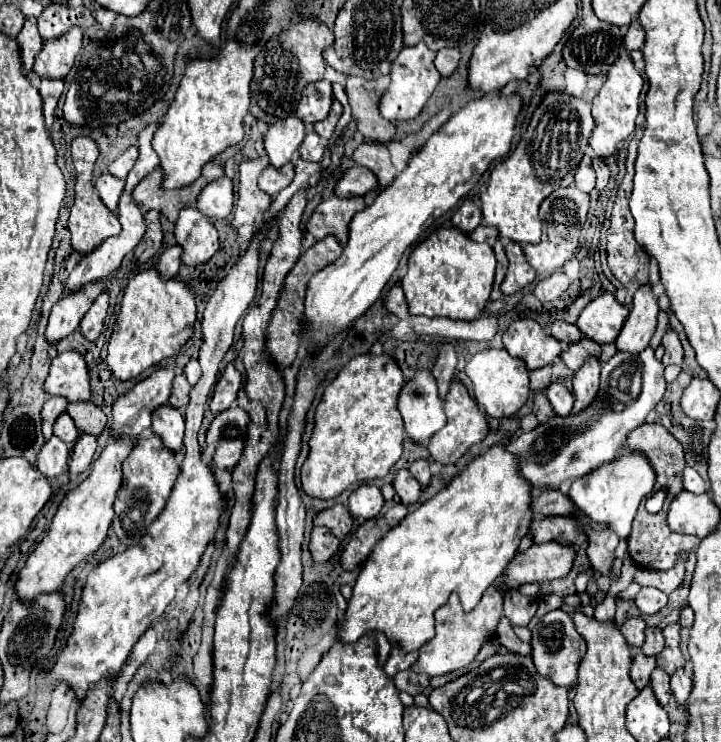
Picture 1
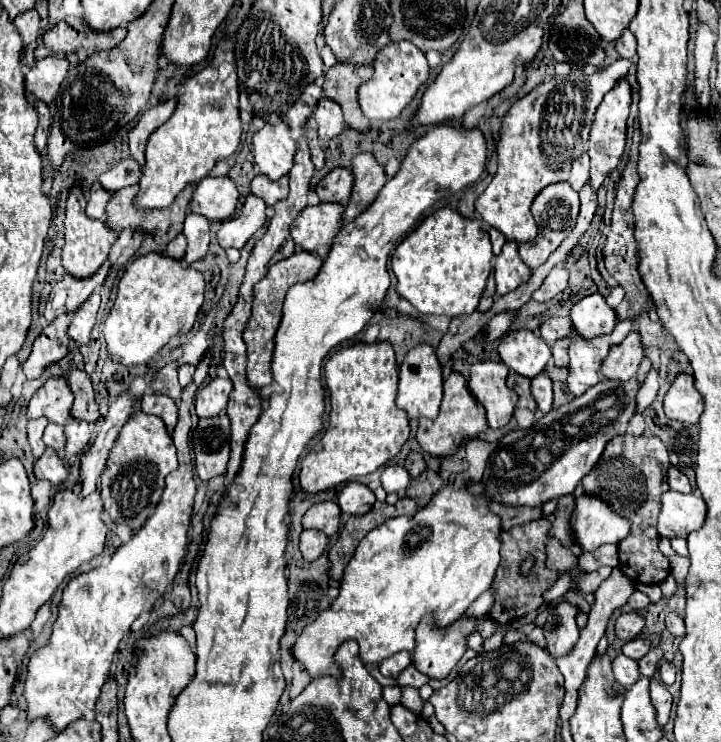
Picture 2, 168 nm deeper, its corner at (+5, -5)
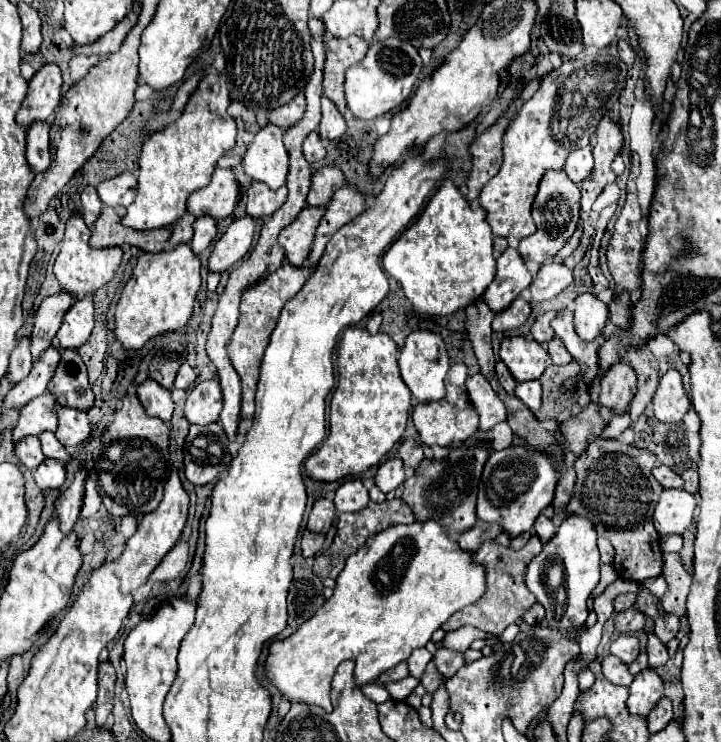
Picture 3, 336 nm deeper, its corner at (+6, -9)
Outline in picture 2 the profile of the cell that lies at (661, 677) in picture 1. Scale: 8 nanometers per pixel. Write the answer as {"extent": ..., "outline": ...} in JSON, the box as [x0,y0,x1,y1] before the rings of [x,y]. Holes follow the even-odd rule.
{"extent":[650,678,672,726],"outline":[[[652,678],[650,682],[650,696],[652,696],[652,706],[656,708],[656,720],[660,726],[664,726],[670,718],[670,708],[672,708],[672,694],[668,692],[668,688]]]}

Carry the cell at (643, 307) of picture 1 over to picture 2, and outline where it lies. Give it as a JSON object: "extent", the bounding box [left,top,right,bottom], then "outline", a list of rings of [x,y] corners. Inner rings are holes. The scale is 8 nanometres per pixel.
{"extent":[602,334,644,382],"outline":[[[628,334],[618,346],[612,346],[606,362],[602,364],[602,376],[616,382],[628,382],[636,376],[644,358],[640,334]]]}

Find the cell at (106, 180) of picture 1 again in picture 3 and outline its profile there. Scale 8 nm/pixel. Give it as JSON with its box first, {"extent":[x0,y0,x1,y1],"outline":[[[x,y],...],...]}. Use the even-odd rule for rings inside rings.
{"extent":[81,186,103,226],"outline":[[[87,186],[83,190],[81,204],[83,204],[83,218],[85,218],[87,226],[93,226],[95,220],[99,218],[99,214],[101,214],[101,208],[103,208],[103,202],[99,200],[99,194],[93,186]]]}

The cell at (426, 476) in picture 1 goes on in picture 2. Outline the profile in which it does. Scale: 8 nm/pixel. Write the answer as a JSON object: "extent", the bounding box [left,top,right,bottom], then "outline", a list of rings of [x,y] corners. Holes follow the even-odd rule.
{"extent":[404,452,426,478],"outline":[[[410,452],[408,458],[406,458],[406,462],[404,462],[404,466],[406,466],[406,470],[410,472],[412,478],[418,478],[426,470],[426,462],[424,462],[424,458],[422,458],[420,452]]]}

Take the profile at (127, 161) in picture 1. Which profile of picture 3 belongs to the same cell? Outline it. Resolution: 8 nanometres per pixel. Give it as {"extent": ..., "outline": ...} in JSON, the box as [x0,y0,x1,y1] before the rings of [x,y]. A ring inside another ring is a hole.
{"extent":[97,172,137,206],"outline":[[[131,172],[119,174],[97,184],[97,192],[105,206],[129,206],[137,196],[137,178]]]}

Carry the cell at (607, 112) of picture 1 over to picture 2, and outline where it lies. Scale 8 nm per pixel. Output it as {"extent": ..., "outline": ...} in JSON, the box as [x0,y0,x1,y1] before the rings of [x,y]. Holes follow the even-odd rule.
{"extent":[588,80,632,192],"outline":[[[620,80],[618,86],[612,88],[604,96],[604,100],[602,100],[602,104],[600,104],[600,108],[598,108],[596,116],[594,116],[592,130],[590,130],[590,140],[588,140],[588,154],[590,154],[590,162],[592,162],[590,164],[590,182],[588,184],[590,184],[590,188],[594,192],[598,192],[602,180],[618,166],[618,162],[620,162],[620,158],[624,154],[626,120],[628,120],[628,112],[630,112],[630,100],[632,100],[630,84],[626,80]]]}

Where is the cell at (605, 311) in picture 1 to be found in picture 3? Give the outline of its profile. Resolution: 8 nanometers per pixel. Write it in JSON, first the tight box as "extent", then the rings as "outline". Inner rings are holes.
{"extent":[575,294,609,342],"outline":[[[579,294],[575,298],[575,330],[585,342],[601,336],[607,320],[609,310],[595,294]]]}

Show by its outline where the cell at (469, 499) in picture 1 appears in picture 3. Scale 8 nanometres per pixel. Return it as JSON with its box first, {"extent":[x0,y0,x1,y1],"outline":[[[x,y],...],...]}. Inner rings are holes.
{"extent":[267,524,485,712],"outline":[[[401,524],[401,526],[389,526],[389,530],[383,530],[381,534],[375,534],[373,538],[369,538],[369,542],[365,542],[365,546],[361,546],[361,550],[357,550],[355,554],[351,554],[347,558],[347,564],[343,568],[343,572],[339,574],[339,578],[335,580],[335,588],[333,588],[333,596],[315,612],[315,616],[311,616],[305,624],[299,626],[297,632],[293,632],[289,638],[285,640],[275,640],[269,648],[269,658],[267,658],[267,672],[269,672],[269,678],[271,682],[283,692],[289,696],[291,702],[307,702],[307,704],[315,704],[315,706],[321,706],[325,708],[327,712],[331,710],[331,682],[333,682],[333,676],[335,676],[335,670],[337,666],[343,662],[343,660],[355,660],[355,682],[359,686],[367,684],[369,680],[375,680],[379,674],[383,674],[385,670],[397,666],[401,660],[407,660],[411,656],[413,650],[417,648],[425,648],[427,642],[431,640],[433,632],[439,630],[449,618],[451,614],[459,612],[461,608],[477,602],[483,594],[485,594],[485,568],[473,560],[473,554],[465,554],[465,550],[461,550],[461,546],[457,546],[457,540],[449,538],[449,534],[445,534],[443,526],[439,524]]]}

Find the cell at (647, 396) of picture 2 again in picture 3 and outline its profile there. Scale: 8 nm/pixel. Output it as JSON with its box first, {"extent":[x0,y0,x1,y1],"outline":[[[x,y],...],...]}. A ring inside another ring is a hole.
{"extent":[603,414,631,438],"outline":[[[629,414],[615,416],[615,418],[607,424],[607,428],[605,428],[605,432],[603,432],[603,438],[617,438],[625,428],[629,428],[629,424],[631,424],[631,416],[629,416]]]}

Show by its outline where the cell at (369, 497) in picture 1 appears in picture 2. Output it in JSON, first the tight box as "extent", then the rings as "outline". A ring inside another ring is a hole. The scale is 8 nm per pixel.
{"extent":[338,482,374,514],"outline":[[[348,482],[338,496],[338,504],[346,514],[364,514],[366,510],[370,510],[370,506],[374,506],[374,502],[374,492],[360,482]]]}

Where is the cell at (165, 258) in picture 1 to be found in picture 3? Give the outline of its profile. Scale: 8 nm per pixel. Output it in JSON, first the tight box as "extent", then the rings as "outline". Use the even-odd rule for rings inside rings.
{"extent":[113,214,201,350],"outline":[[[185,214],[175,222],[169,244],[179,244],[177,248],[159,254],[141,254],[137,258],[133,274],[125,284],[115,308],[117,328],[113,330],[113,334],[125,350],[141,350],[153,336],[171,330],[181,330],[187,326],[187,320],[193,314],[197,292],[201,288],[201,264],[189,248],[193,236],[193,220],[195,218],[191,214]]]}

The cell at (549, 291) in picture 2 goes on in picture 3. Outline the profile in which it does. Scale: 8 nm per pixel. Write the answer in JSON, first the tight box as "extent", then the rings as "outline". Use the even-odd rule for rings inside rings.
{"extent":[529,264,573,302],"outline":[[[543,264],[537,278],[531,282],[529,290],[533,296],[533,302],[543,302],[559,292],[563,292],[573,280],[573,272],[565,264]]]}

